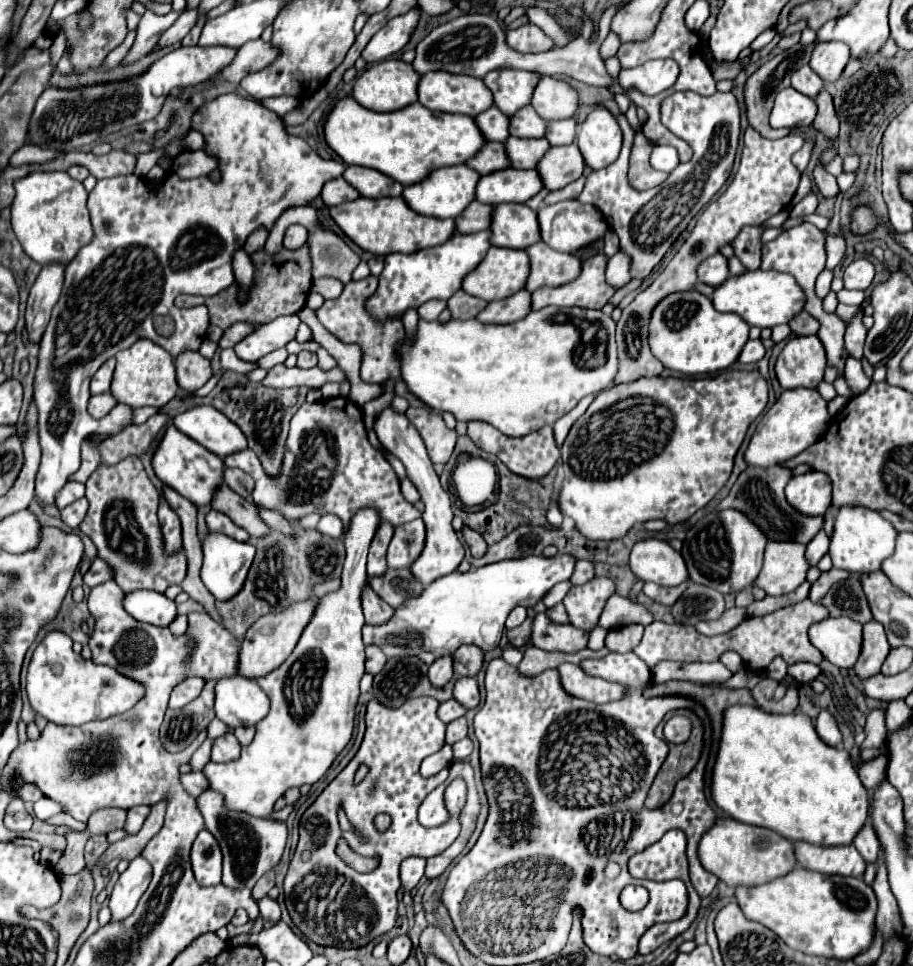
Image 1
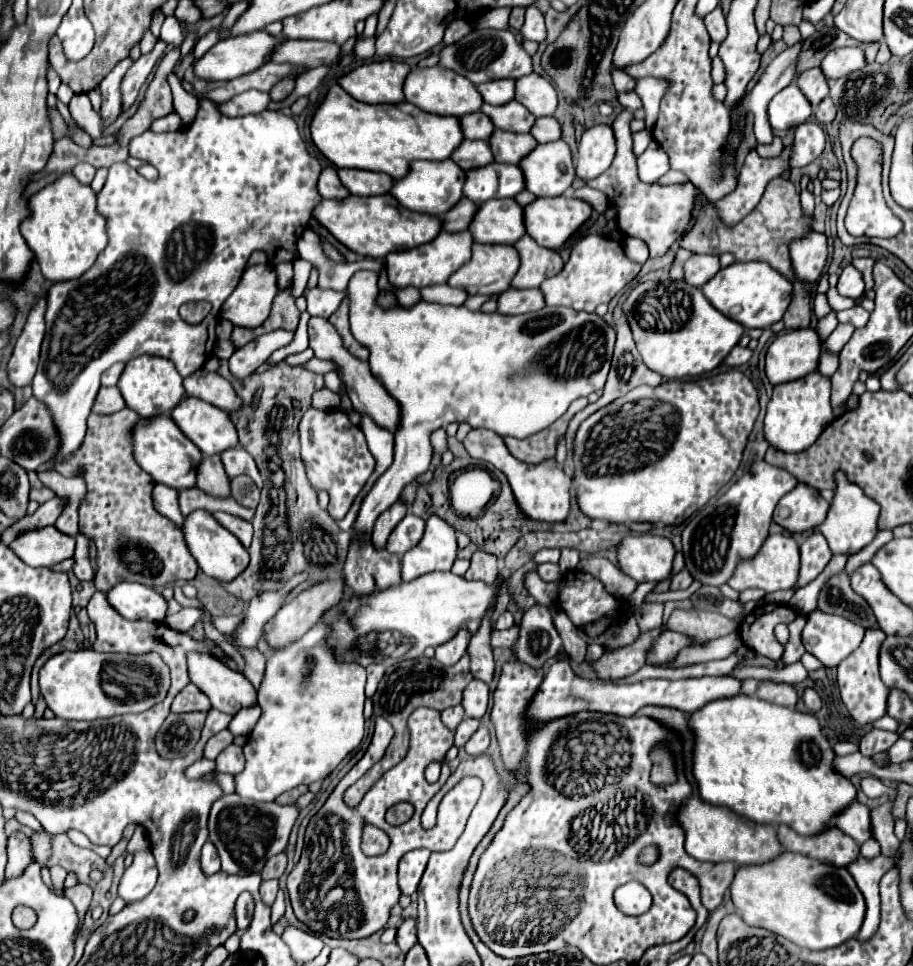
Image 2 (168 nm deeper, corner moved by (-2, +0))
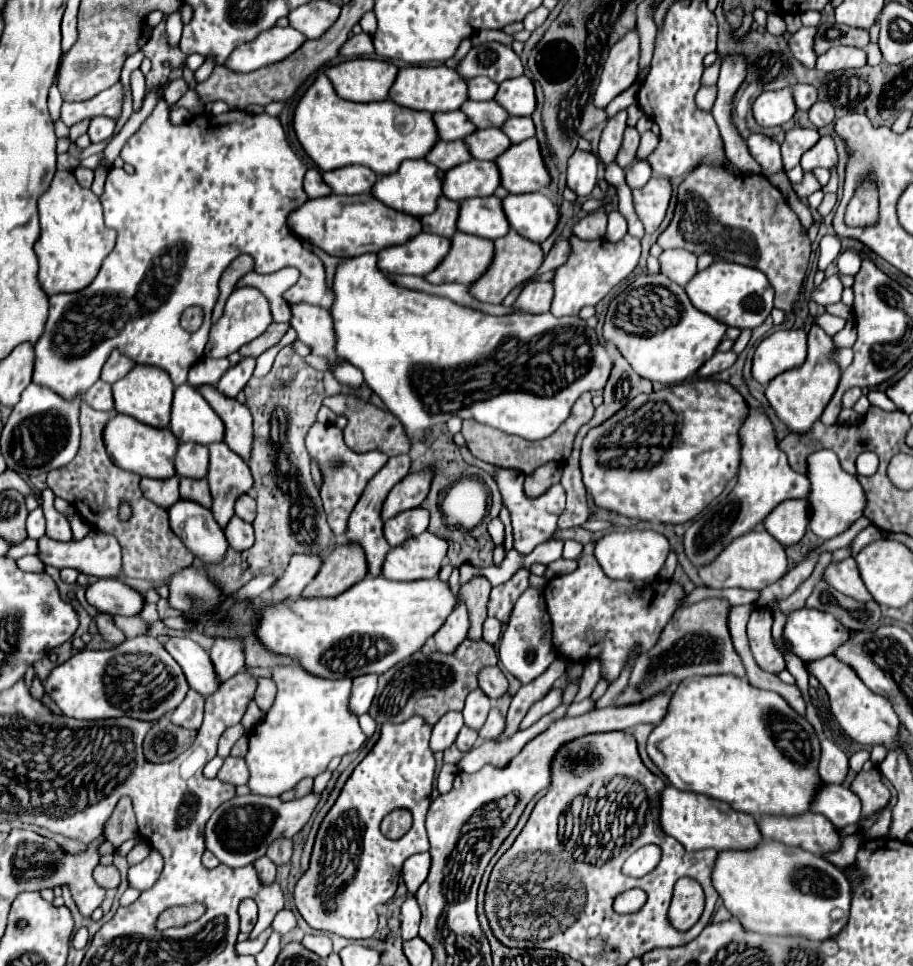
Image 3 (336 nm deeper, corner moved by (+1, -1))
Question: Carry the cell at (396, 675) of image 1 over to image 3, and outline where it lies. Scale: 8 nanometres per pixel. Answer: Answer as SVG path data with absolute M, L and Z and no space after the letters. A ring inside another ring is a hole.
M465 639L453 655L423 655L421 651L417 651L417 655L411 655L409 659L393 665L389 671L379 675L379 689L371 703L369 715L381 725L403 723L415 713L425 717L429 725L435 725L447 711L463 709L467 693L477 687L477 673L487 665L497 665L497 653L495 647L491 643L485 643L483 639Z

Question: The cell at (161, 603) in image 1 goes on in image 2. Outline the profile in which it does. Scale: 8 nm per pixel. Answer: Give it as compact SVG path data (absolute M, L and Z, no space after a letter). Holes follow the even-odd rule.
M120 582L106 592L108 604L128 620L150 620L160 622L166 616L166 600L156 590L136 584Z

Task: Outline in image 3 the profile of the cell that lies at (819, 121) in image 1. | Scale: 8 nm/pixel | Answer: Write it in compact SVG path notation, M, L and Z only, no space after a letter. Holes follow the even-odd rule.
M817 101L817 103L809 109L809 121L811 121L817 129L827 127L829 123L833 123L833 119L835 119L835 113L833 113L833 105L831 105L831 103Z

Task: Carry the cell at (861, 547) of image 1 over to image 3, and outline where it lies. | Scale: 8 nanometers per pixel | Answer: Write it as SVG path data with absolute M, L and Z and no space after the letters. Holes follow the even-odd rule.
M829 449L817 451L807 461L809 461L807 477L811 481L809 527L817 537L827 541L827 539L833 539L835 535L845 533L859 517L863 517L863 511L867 507L867 499L865 499L865 493L861 489L861 483L857 481L857 475L849 475L839 465L839 459L833 451L829 451Z

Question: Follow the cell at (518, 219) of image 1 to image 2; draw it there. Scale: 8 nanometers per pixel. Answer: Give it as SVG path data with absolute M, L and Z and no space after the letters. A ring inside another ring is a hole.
M496 198L490 202L482 202L468 226L472 232L474 242L482 244L514 244L520 240L526 230L524 230L524 218L522 218L522 206L514 198Z

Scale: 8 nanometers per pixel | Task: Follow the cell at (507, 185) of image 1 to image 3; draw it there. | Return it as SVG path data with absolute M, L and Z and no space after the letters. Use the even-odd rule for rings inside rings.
M477 161L461 163L453 167L443 177L445 197L451 201L471 199L471 197L489 197L501 185L499 169L493 161Z

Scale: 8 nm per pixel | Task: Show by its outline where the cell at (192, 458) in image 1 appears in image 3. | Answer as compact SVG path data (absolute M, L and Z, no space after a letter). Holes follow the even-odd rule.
M119 413L107 423L103 437L107 453L113 463L117 463L117 467L151 479L171 479L177 475L177 471L173 471L173 459L177 455L179 441L169 429L157 429L153 425L139 423L137 419Z

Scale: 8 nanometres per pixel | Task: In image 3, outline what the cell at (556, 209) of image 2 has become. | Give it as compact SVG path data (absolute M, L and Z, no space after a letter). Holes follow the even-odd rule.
M543 193L507 195L503 199L503 211L511 229L535 243L543 243L561 219L559 207L553 205Z

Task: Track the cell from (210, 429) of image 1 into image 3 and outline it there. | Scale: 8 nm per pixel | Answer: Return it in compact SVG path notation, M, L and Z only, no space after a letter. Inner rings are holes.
M189 383L179 385L175 389L171 425L173 425L171 429L173 435L181 443L191 441L201 445L211 445L223 441L225 437L225 427L221 423L221 417Z

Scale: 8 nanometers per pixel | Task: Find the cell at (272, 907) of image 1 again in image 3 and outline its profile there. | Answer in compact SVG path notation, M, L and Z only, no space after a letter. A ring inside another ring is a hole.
M261 857L255 861L255 869L259 873L259 879L263 885L271 885L275 883L275 865L267 859L267 857Z

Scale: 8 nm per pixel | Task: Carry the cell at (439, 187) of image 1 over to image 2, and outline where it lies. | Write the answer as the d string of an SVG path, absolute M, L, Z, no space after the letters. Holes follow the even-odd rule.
M452 160L444 162L412 162L408 166L408 174L394 182L390 194L408 210L434 214L442 218L462 196L464 186L464 170L456 166Z

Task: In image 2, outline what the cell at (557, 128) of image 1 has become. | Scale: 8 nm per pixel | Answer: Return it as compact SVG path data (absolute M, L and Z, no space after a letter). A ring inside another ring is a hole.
M542 116L542 118L536 118L534 126L530 128L530 134L536 138L536 142L560 140L560 124L552 116Z

